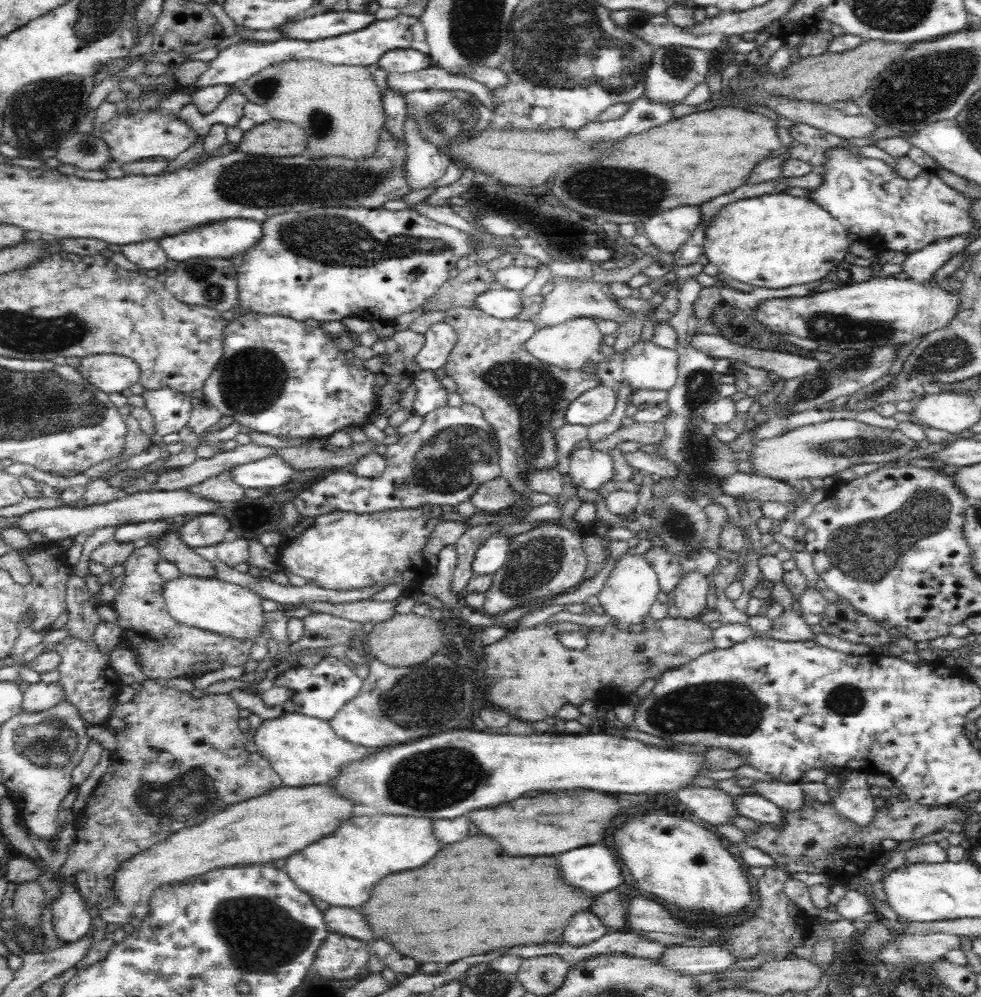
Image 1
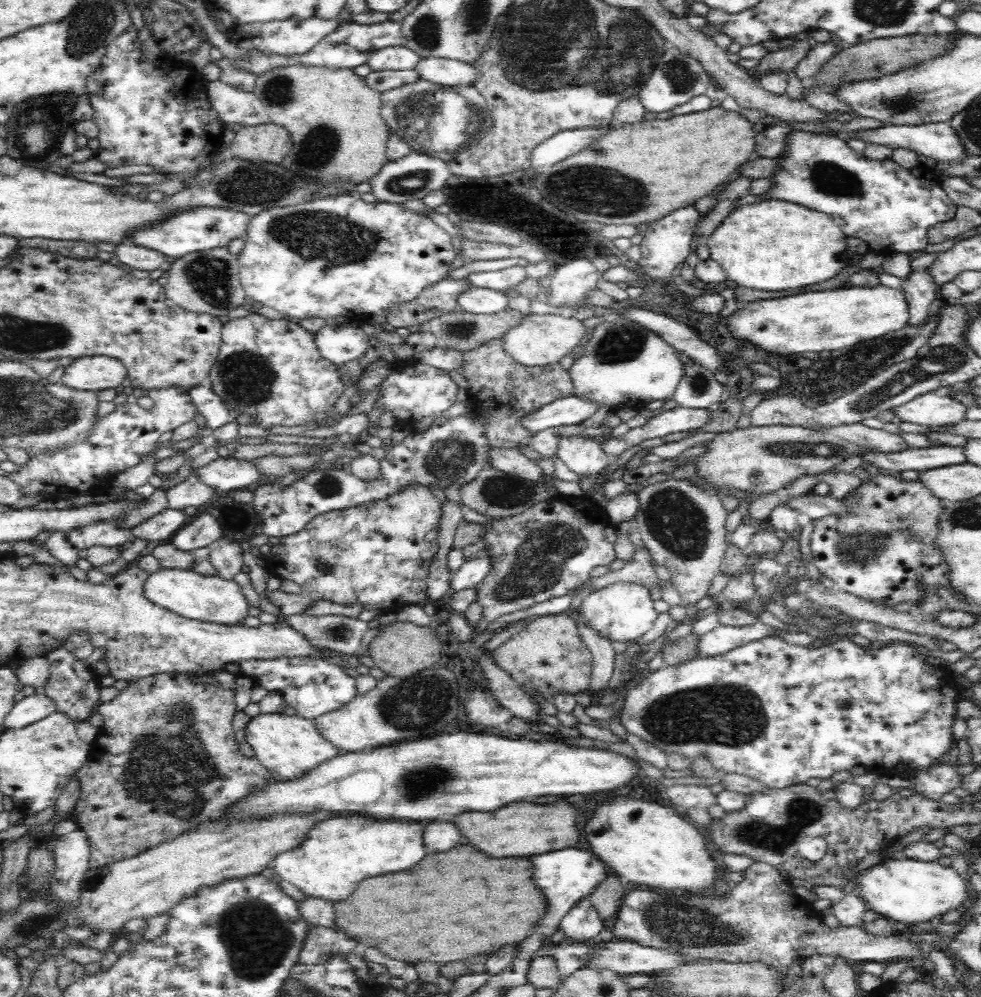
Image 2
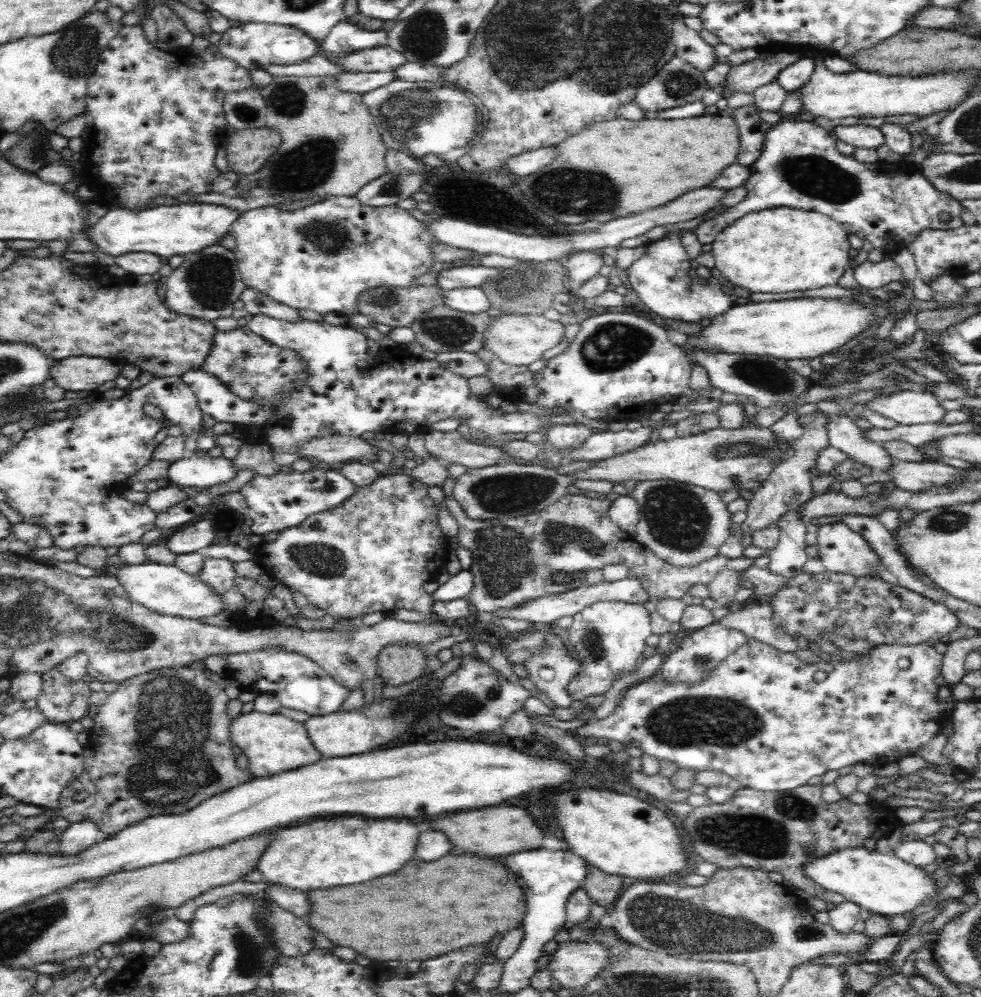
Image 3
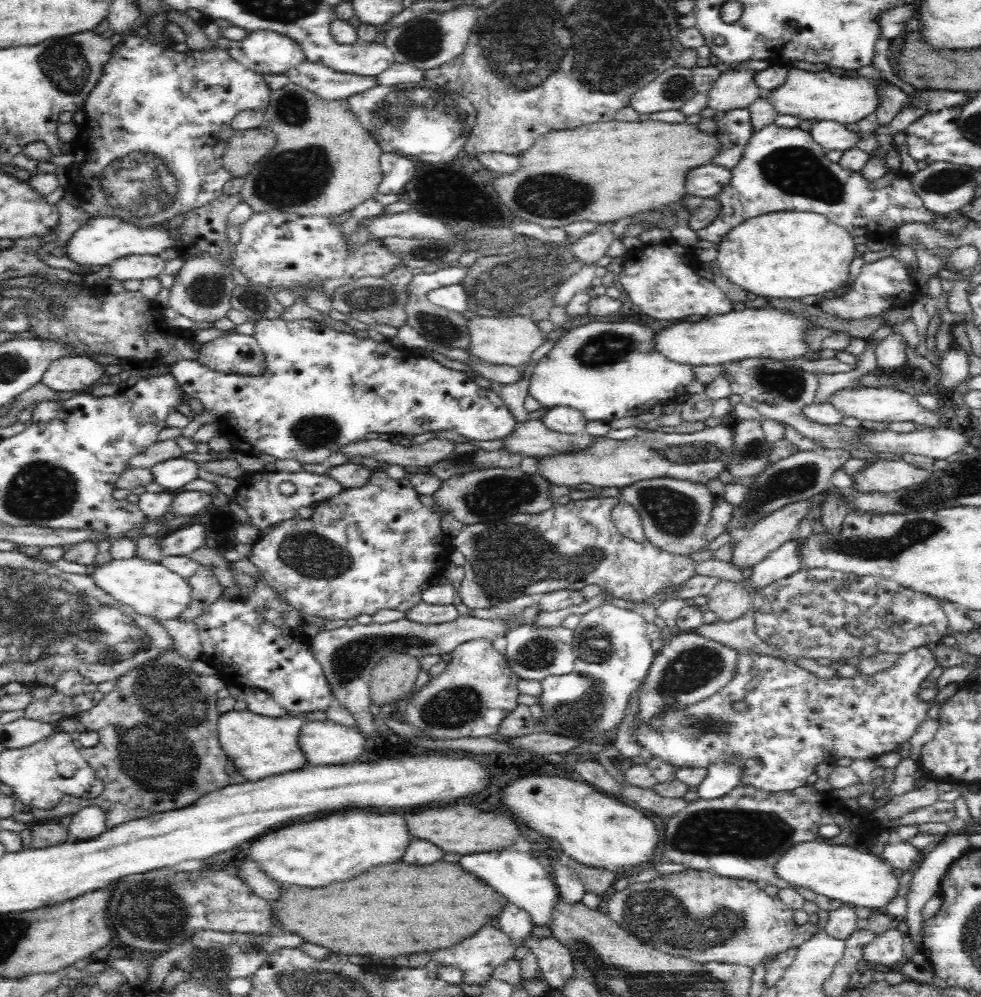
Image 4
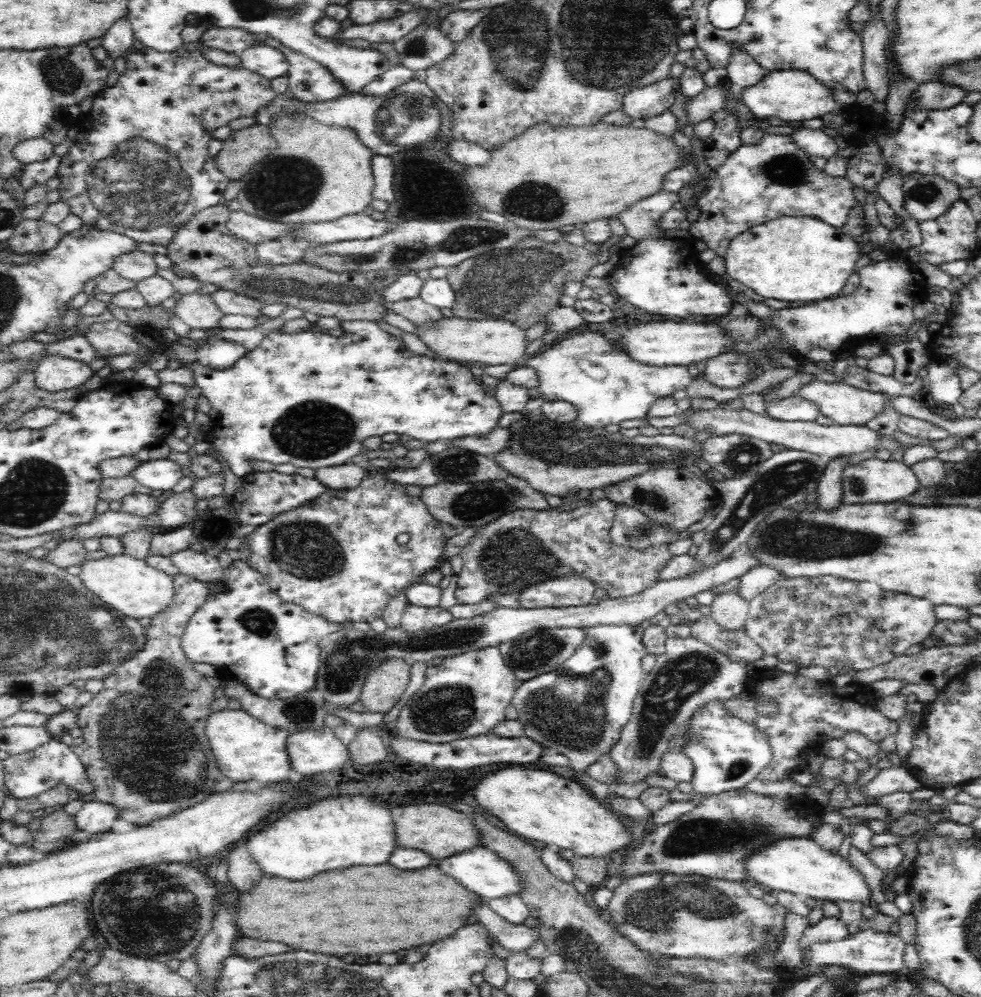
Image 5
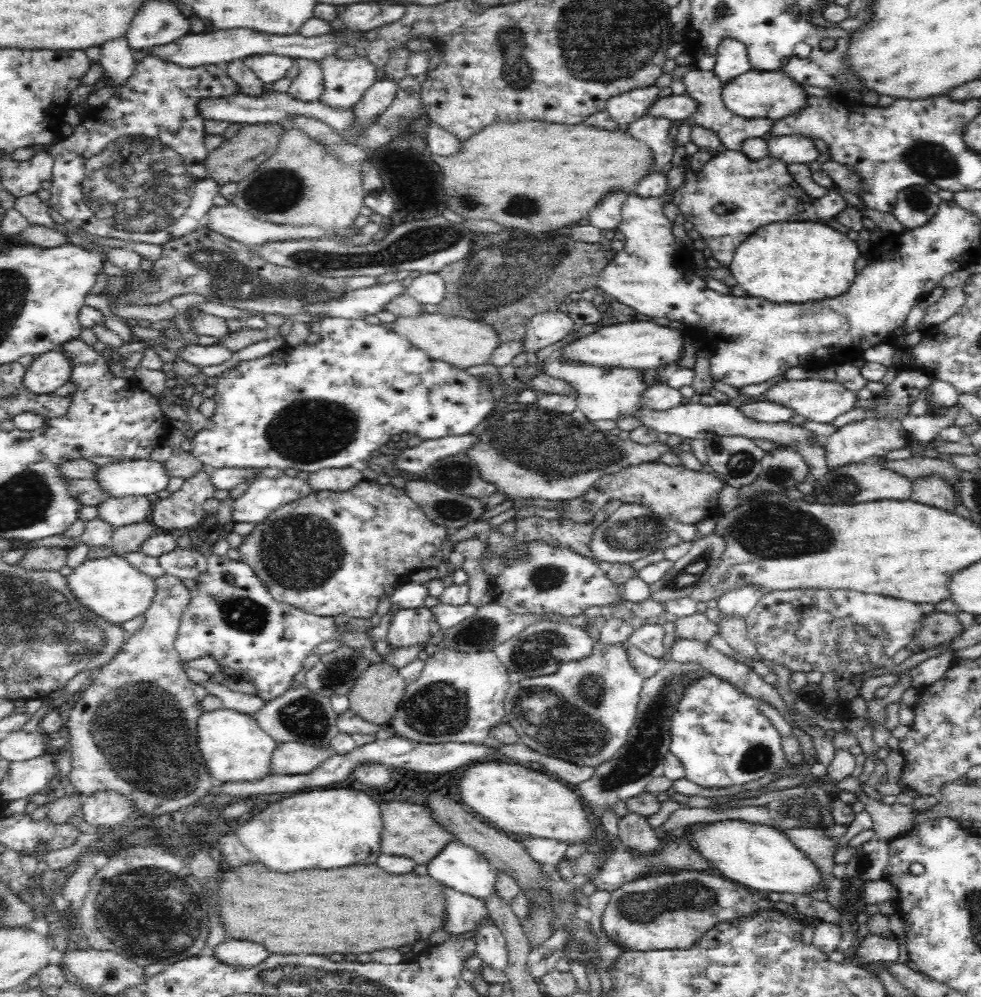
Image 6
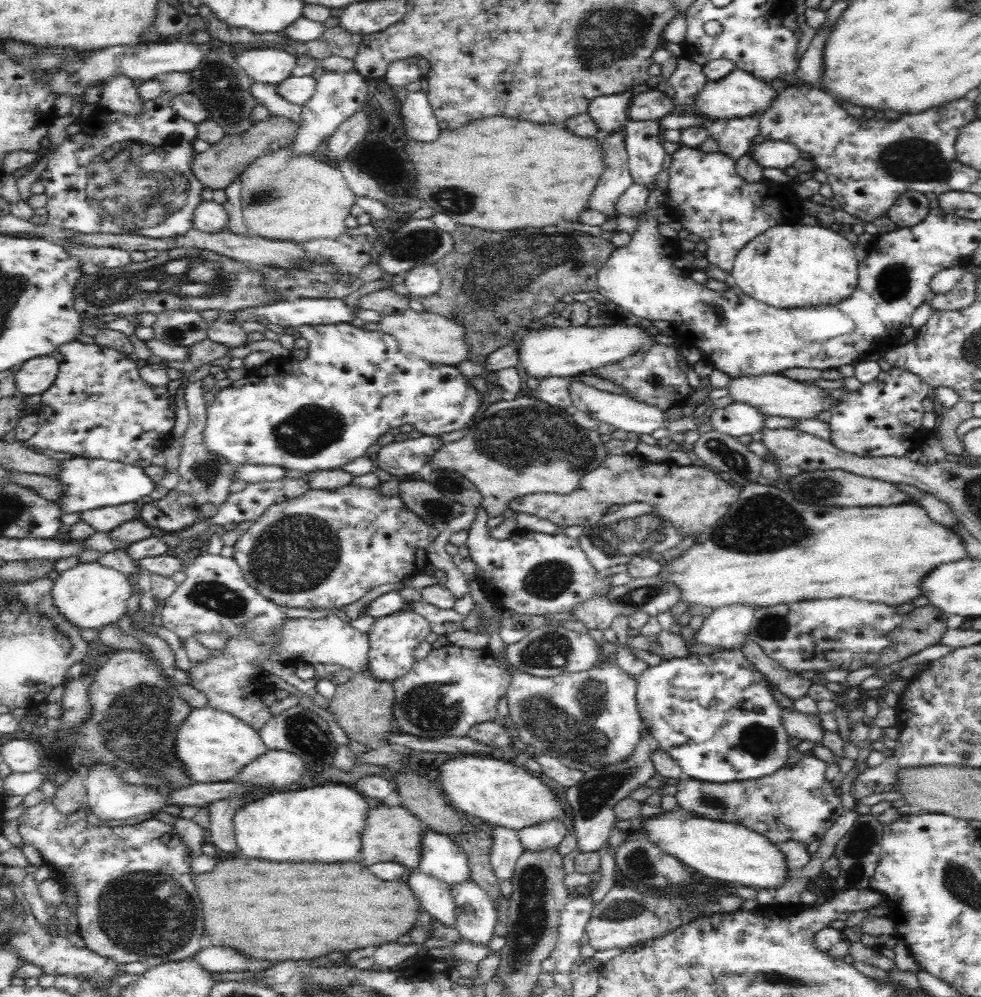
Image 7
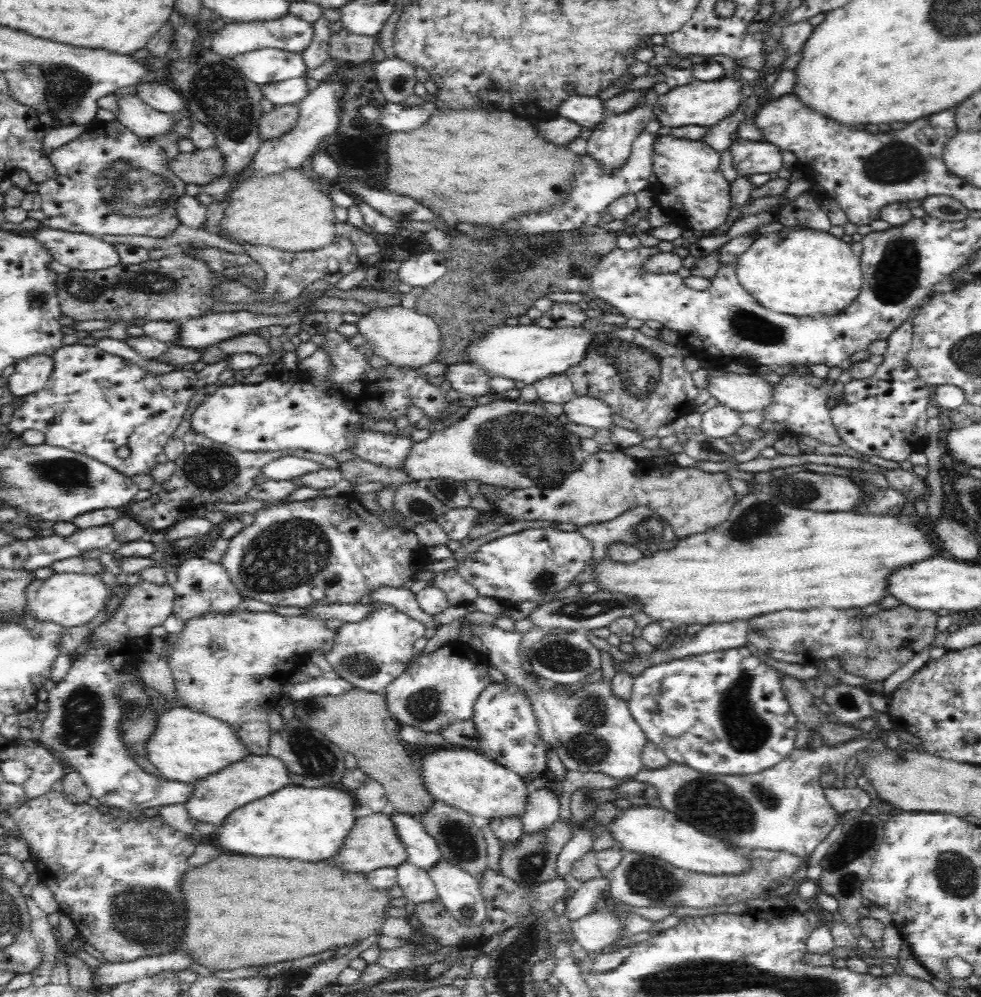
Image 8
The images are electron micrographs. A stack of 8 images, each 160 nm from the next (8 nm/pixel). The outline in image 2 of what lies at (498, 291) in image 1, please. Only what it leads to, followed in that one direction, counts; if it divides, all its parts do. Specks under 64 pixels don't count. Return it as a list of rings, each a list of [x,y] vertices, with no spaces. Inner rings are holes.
[[[468,288],[457,299],[459,311],[472,314],[496,314],[507,309],[508,299],[502,292],[485,288]]]

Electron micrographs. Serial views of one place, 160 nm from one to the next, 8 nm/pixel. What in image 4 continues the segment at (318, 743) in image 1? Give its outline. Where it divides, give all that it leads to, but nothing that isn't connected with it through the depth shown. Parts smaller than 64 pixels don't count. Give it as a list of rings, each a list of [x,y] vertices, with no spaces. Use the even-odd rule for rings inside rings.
[[[246,709],[228,710],[219,715],[217,720],[218,743],[221,744],[226,758],[232,761],[236,772],[244,776],[246,781],[264,780],[269,776],[300,770],[307,765],[305,753],[298,744],[298,732],[306,719],[307,713],[268,718],[252,714]]]

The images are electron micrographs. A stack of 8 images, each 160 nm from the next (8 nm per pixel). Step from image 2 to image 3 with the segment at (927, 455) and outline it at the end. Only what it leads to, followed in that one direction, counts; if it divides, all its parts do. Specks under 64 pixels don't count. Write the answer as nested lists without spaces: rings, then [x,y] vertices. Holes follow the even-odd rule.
[[[832,414],[826,418],[826,431],[828,442],[834,448],[857,460],[872,470],[880,472],[892,464],[893,458],[881,444],[876,444],[862,435],[862,429],[858,428],[854,420],[845,414]]]

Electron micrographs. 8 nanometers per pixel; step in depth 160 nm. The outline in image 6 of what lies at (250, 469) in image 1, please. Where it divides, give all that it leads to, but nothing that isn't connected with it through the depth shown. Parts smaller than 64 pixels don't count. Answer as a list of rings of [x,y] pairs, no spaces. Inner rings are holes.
[[[152,459],[118,460],[96,464],[92,478],[109,498],[157,494],[166,489],[169,476],[162,463]]]

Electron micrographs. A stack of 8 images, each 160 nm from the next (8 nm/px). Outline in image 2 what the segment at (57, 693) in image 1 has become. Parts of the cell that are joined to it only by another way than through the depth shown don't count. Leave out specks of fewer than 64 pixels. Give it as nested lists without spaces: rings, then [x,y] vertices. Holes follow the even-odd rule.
[[[33,694],[12,705],[10,712],[2,720],[4,730],[26,728],[56,712],[56,705],[48,696]]]

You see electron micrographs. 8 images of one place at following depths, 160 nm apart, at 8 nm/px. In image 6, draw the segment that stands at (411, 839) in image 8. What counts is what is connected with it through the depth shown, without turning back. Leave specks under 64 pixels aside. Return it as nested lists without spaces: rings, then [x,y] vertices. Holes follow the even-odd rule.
[[[457,838],[446,844],[442,851],[425,865],[428,868],[428,875],[432,876],[434,880],[438,880],[438,882],[446,884],[446,886],[450,886],[450,888],[462,894],[470,895],[477,899],[488,898],[494,892],[495,884],[497,883],[497,875],[492,870],[489,860],[486,860],[482,853],[472,847],[462,844]]]

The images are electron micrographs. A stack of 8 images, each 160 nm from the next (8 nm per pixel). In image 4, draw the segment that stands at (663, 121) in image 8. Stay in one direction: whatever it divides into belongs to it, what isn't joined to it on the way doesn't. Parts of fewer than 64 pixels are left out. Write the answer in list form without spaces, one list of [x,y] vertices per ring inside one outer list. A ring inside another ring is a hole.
[[[790,67],[784,84],[778,86],[775,90],[769,91],[763,100],[767,100],[778,115],[790,114],[790,116],[797,116],[802,120],[815,118],[818,121],[836,121],[845,125],[851,122],[859,122],[863,118],[872,116],[877,111],[881,96],[880,86],[877,85],[877,82],[870,82],[866,80],[866,77],[859,77],[854,80],[854,78],[832,76],[830,72],[810,72]]]

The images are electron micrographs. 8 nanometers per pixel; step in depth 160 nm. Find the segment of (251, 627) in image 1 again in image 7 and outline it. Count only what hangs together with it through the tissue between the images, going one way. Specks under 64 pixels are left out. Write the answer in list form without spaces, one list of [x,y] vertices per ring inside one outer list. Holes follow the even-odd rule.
[[[97,561],[90,564],[79,563],[54,580],[53,588],[50,589],[53,604],[70,624],[77,625],[79,629],[98,629],[116,623],[127,611],[128,598],[132,592],[132,586],[126,577],[124,573],[105,568]]]

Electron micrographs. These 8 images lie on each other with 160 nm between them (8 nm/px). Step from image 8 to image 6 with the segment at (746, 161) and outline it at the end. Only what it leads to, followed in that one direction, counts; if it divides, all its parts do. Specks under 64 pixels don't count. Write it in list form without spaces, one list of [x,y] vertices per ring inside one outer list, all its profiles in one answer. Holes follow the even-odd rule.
[[[800,135],[771,137],[766,148],[768,157],[776,157],[786,165],[807,165],[819,156],[813,140]]]

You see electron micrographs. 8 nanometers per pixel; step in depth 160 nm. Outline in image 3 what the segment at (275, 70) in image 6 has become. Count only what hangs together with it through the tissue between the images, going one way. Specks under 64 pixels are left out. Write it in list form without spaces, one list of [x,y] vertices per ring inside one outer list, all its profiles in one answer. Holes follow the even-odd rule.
[[[241,24],[221,35],[217,46],[233,62],[252,70],[265,70],[269,65],[290,66],[301,64],[317,54],[317,43],[298,28],[268,24]]]

